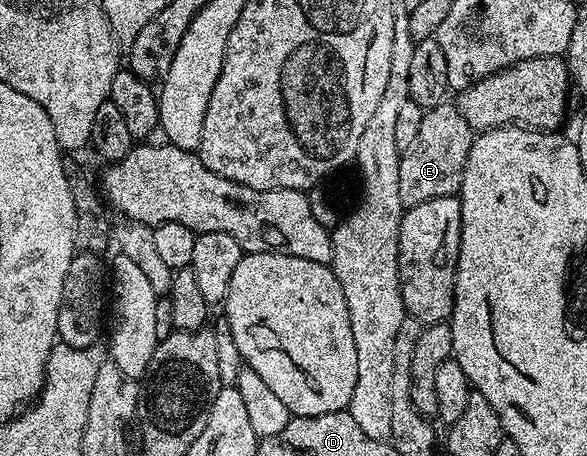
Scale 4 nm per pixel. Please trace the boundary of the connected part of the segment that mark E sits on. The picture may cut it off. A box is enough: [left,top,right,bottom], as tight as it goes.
[398,102,474,209]

